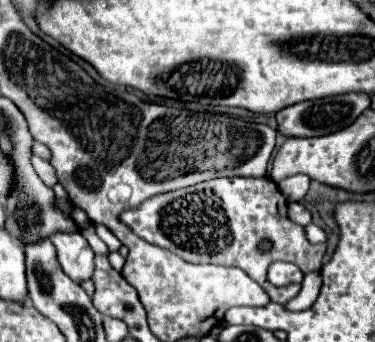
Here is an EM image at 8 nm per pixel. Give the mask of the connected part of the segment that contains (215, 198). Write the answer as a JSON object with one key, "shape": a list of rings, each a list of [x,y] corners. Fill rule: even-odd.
{"shape":[[[215,178],[207,180],[183,190],[167,192],[153,196],[151,200],[145,200],[139,208],[127,210],[121,216],[121,222],[125,222],[129,228],[133,228],[135,234],[139,234],[143,240],[161,246],[165,250],[171,250],[173,254],[181,256],[187,262],[193,264],[223,264],[223,266],[237,266],[243,272],[247,272],[267,294],[273,302],[285,304],[299,292],[299,284],[289,284],[275,288],[267,282],[267,268],[273,262],[291,262],[301,268],[301,272],[317,272],[321,268],[323,254],[327,250],[325,244],[309,244],[303,236],[303,226],[293,224],[287,218],[287,206],[283,194],[277,190],[277,184],[269,178]],[[261,240],[271,240],[273,248],[269,252],[259,252],[257,246]]]}

